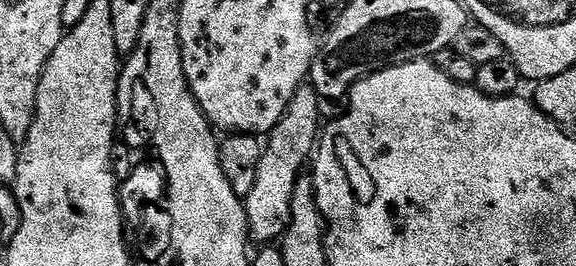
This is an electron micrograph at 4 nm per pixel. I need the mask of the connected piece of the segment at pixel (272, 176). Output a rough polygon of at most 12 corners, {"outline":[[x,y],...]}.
{"outline":[[300,85],[244,198],[249,236],[280,242],[319,141],[322,98]]}

